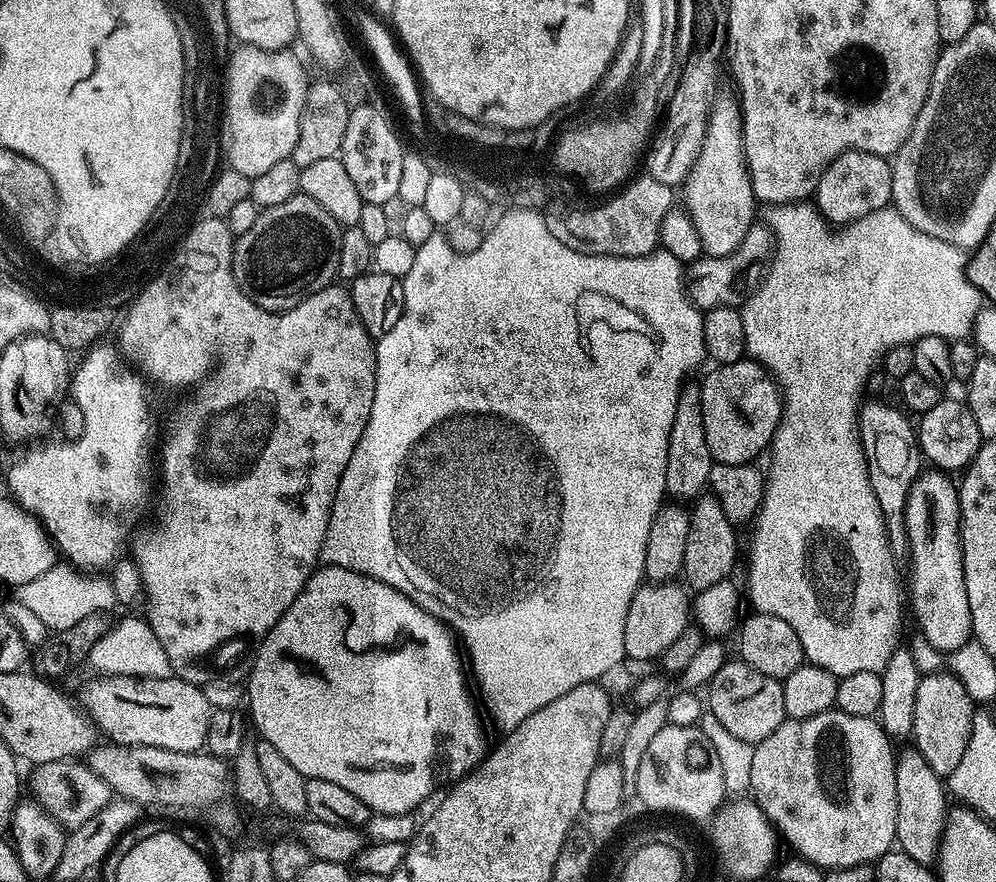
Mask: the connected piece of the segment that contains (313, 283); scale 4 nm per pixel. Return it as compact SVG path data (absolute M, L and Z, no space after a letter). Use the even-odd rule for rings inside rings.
M298 194L294 198L286 198L279 206L263 209L259 218L246 230L246 234L235 237L232 246L232 273L246 298L268 312L287 312L296 308L311 292L317 292L328 287L337 279L338 250L340 249L340 234L342 225L314 198Z

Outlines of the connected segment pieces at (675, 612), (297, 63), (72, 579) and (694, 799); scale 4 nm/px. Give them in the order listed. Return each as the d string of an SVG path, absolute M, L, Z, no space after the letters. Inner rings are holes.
M641 583L626 614L624 655L632 662L635 662L634 660L659 661L660 656L666 650L666 646L671 646L674 643L674 638L678 638L678 634L682 634L682 630L689 627L689 624L690 596L679 583Z
M249 44L237 49L226 60L226 91L222 96L226 160L238 174L253 177L291 157L294 142L298 142L298 122L302 118L310 76L304 73L303 62L292 50L275 52Z
M57 562L50 570L46 570L46 574L38 574L34 582L19 585L18 601L45 623L49 633L70 630L90 614L104 614L109 611L107 608L117 607L114 586L107 575L87 576L79 570L84 571L71 563Z
M668 725L658 732L650 742L646 756L638 770L637 799L648 806L649 811L660 814L682 814L694 820L711 819L723 805L726 798L725 783L722 782L722 768L719 765L717 751L710 745L703 731L698 726L680 727Z

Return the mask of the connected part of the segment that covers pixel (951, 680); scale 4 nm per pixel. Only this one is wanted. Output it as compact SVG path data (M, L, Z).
M950 670L926 672L918 682L918 694L914 697L914 722L911 739L914 746L930 762L930 770L942 778L956 769L962 762L962 754L966 754L966 742L970 742L972 719L977 709L970 694L966 694L966 686Z

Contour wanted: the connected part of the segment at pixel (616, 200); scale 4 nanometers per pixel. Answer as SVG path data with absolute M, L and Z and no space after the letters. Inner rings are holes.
M647 174L636 178L629 183L624 196L609 195L609 206L600 211L592 212L588 206L567 208L564 204L545 207L542 215L546 226L550 226L550 234L566 246L580 252L592 252L596 256L645 256L648 252L657 251L662 218L666 218L674 206L674 192Z

